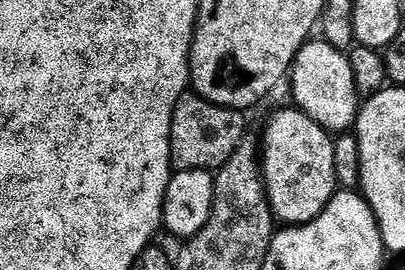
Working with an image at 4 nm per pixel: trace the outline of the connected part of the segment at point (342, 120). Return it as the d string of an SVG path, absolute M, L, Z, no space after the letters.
M308 40L299 49L299 54L295 57L295 64L289 71L289 83L291 82L291 94L295 97L294 105L308 114L318 126L323 127L328 132L347 132L354 127L355 119L359 117L361 109L361 95L355 88L353 80L353 68L351 59L344 51L331 47L324 40Z

